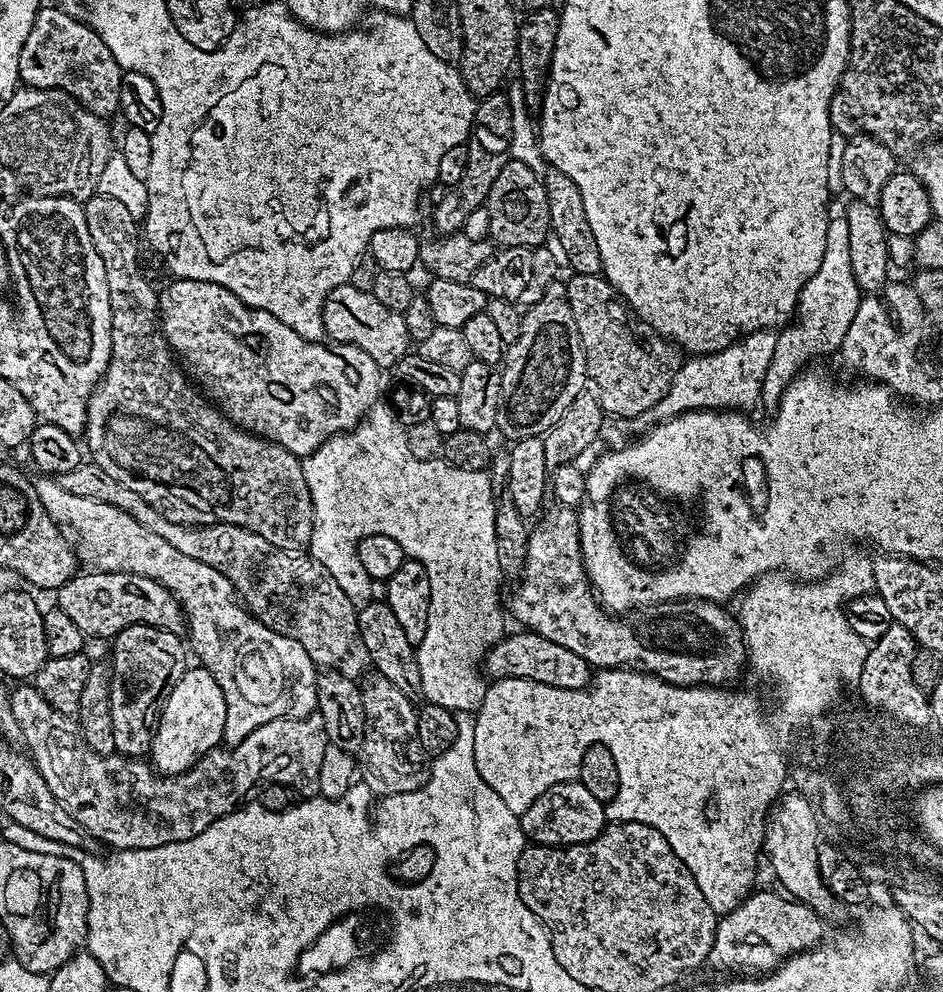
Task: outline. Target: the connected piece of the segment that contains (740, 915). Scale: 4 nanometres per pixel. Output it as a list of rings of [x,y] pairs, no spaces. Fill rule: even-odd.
[[[755,891],[741,904],[717,921],[714,946],[709,963],[720,968],[752,968],[769,972],[779,967],[789,956],[808,951],[823,941],[823,920],[807,904],[784,898],[777,891]]]

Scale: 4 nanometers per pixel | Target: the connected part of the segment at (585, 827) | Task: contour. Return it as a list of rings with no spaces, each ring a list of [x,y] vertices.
[[[579,782],[550,786],[550,790],[530,802],[530,810],[519,813],[519,817],[525,841],[544,848],[569,848],[571,844],[590,842],[598,838],[606,826],[604,804]]]

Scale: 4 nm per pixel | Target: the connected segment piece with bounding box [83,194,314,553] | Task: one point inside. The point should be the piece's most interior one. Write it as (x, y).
(149, 427)

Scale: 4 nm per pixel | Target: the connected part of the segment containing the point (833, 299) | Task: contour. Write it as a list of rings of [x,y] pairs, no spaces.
[[[844,214],[833,215],[826,230],[826,254],[822,254],[822,266],[818,266],[814,278],[810,278],[806,286],[802,286],[800,301],[796,304],[796,315],[774,342],[774,354],[770,357],[770,366],[766,366],[766,378],[760,391],[761,405],[765,404],[769,410],[779,408],[784,391],[811,365],[808,363],[815,356],[835,353],[839,349],[861,299],[862,292],[857,287],[854,271],[850,266],[847,218]]]

